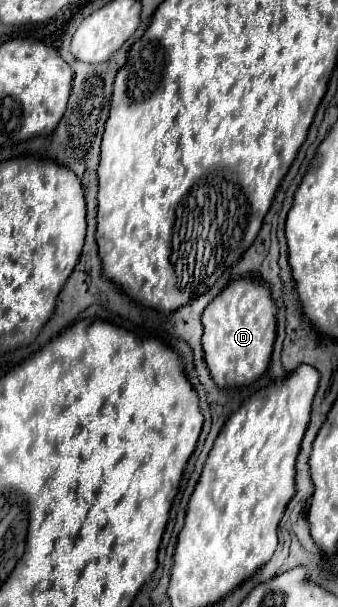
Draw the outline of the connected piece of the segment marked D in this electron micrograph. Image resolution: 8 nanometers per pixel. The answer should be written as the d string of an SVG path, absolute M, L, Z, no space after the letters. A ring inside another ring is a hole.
M253 277L231 281L203 311L203 351L211 377L219 387L249 385L261 377L271 361L277 329L277 305L271 297L271 287ZM225 365L225 381L223 381Z

